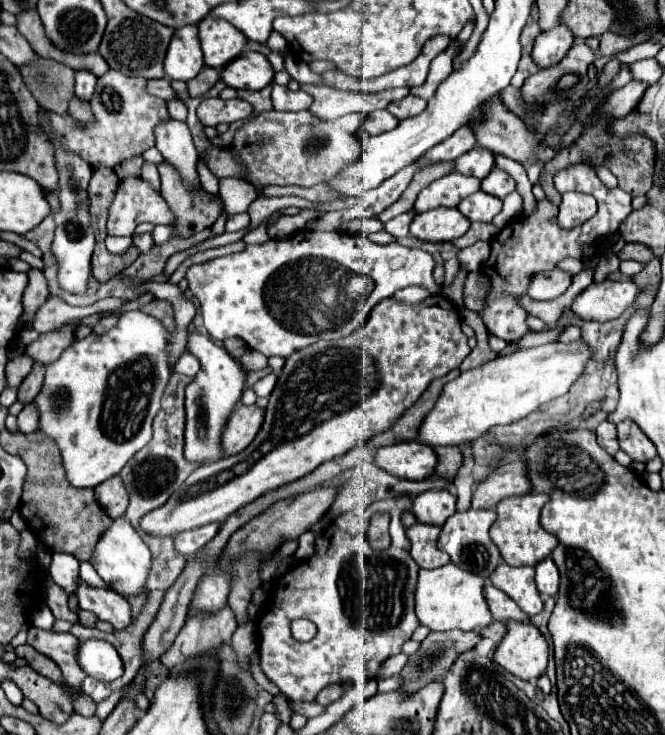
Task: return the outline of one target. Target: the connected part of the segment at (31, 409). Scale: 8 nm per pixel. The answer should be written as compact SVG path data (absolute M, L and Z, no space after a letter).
M31 402L31 404L27 404L27 406L19 412L19 416L17 416L17 426L19 426L21 432L35 432L35 430L39 430L39 426L41 426L39 420L41 420L41 418L39 418L39 408L37 408L35 402Z

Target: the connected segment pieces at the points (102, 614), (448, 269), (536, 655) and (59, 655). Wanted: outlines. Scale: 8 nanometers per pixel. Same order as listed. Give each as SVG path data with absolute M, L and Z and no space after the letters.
M79 578L75 596L79 598L79 606L83 610L89 610L89 612L97 614L99 620L111 622L115 630L125 628L131 620L129 602L109 588L107 590L105 588L93 588L85 580Z
M454 257L445 262L444 268L445 268L445 277L443 285L448 286L453 282L456 274L458 273L459 263L457 262L457 259Z
M505 622L507 634L495 650L495 662L521 680L535 680L547 668L547 640L531 622Z
M29 628L27 644L31 644L41 654L55 660L63 672L65 682L71 688L81 688L87 674L79 668L75 660L75 650L77 650L79 640L71 632L51 632L51 630L41 630L41 628Z

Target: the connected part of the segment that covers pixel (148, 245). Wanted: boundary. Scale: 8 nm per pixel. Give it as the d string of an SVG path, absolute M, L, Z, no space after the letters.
M141 234L141 236L133 236L133 244L137 246L137 250L143 254L143 252L149 252L153 246L155 246L155 242L153 242L153 238L151 238L151 234Z

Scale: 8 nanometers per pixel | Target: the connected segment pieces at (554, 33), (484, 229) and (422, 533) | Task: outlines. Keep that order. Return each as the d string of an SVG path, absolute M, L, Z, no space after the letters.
M557 26L537 36L531 58L539 68L549 68L557 64L569 52L571 46L573 46L571 30L567 26Z
M477 222L477 224L471 224L471 228L461 238L453 240L451 244L457 246L459 250L463 250L463 248L467 248L479 240L493 240L497 234L499 234L499 228L495 224L479 224Z
M415 522L407 528L407 538L411 540L411 556L421 568L439 568L449 562L447 554L437 548L441 528L439 526L427 526L421 522Z

